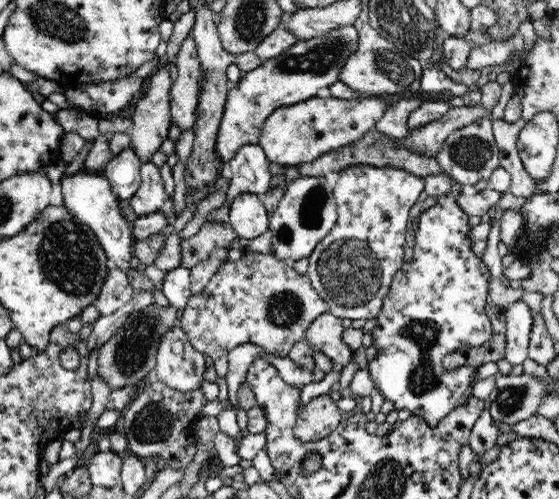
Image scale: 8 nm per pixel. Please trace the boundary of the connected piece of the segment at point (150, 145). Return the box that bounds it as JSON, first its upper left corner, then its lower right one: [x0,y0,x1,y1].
[129,65,173,165]

